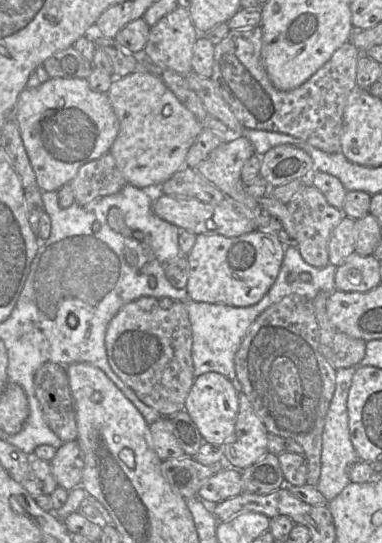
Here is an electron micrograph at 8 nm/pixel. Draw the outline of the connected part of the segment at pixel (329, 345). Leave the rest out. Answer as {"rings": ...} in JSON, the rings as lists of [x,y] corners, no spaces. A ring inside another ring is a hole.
{"rings":[[[319,292],[312,301],[320,331],[319,351],[336,370],[356,366],[365,356],[366,341],[350,337],[332,324],[326,310],[329,294]]]}

